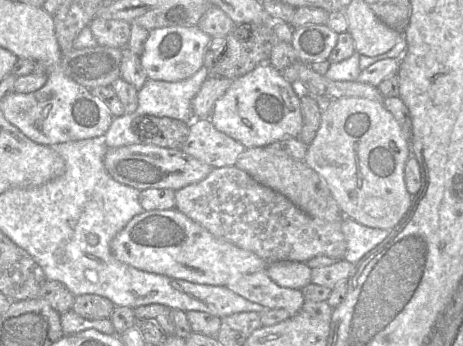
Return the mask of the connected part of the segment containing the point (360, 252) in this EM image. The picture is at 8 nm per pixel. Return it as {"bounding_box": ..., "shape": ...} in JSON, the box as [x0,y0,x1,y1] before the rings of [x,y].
{"bounding_box":[341,216,390,264],"shape":[[[344,216],[341,220],[341,228],[347,243],[343,260],[353,264],[390,234],[390,230],[367,227]]]}

